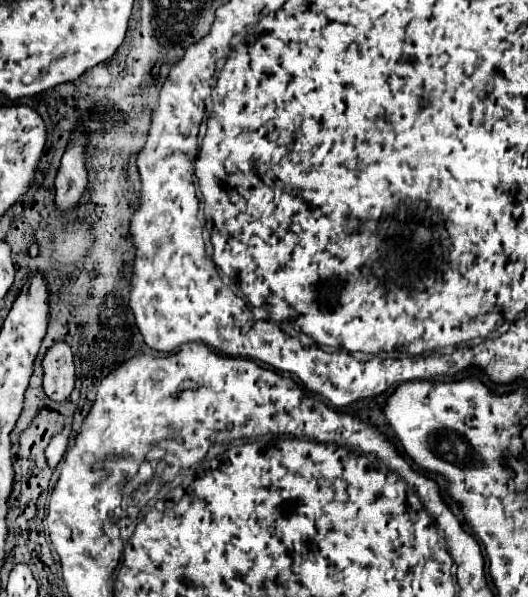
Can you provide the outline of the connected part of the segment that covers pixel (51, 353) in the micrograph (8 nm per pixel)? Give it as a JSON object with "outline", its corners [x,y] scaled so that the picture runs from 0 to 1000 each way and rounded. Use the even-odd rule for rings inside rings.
{"outline":[[[121,571],[98,578],[83,601],[80,601],[80,615],[83,615],[83,658],[106,672],[117,675],[129,668],[129,662],[140,652],[140,601],[136,601],[136,585],[133,578],[125,578]]]}

